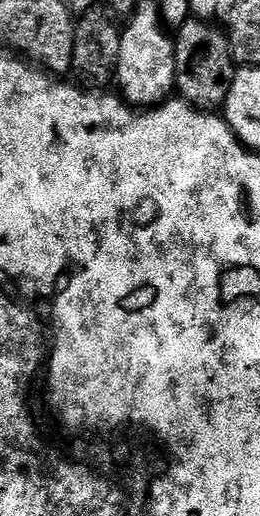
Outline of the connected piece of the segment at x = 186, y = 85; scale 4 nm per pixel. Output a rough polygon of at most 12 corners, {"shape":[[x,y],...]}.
{"shape":[[190,17],[174,32],[175,91],[226,104],[237,64],[227,32]]}

